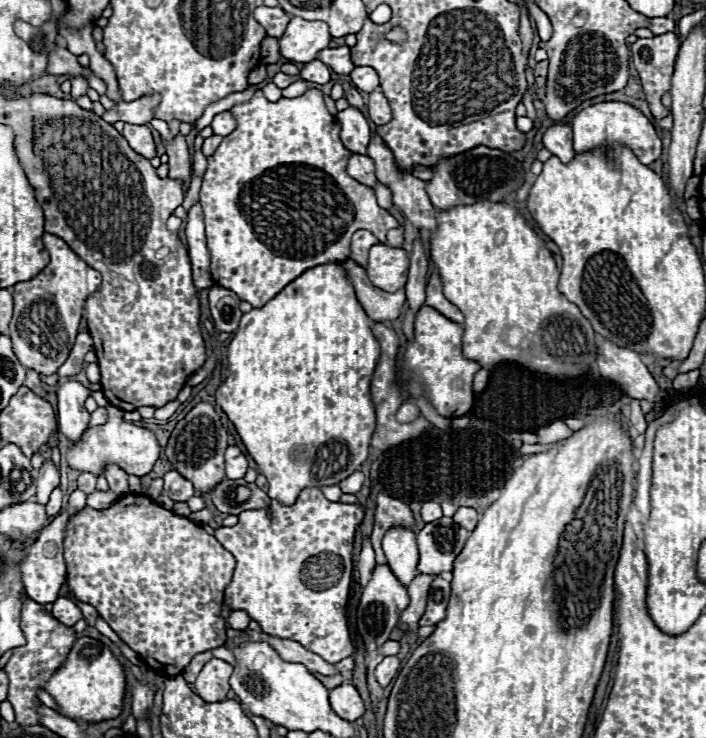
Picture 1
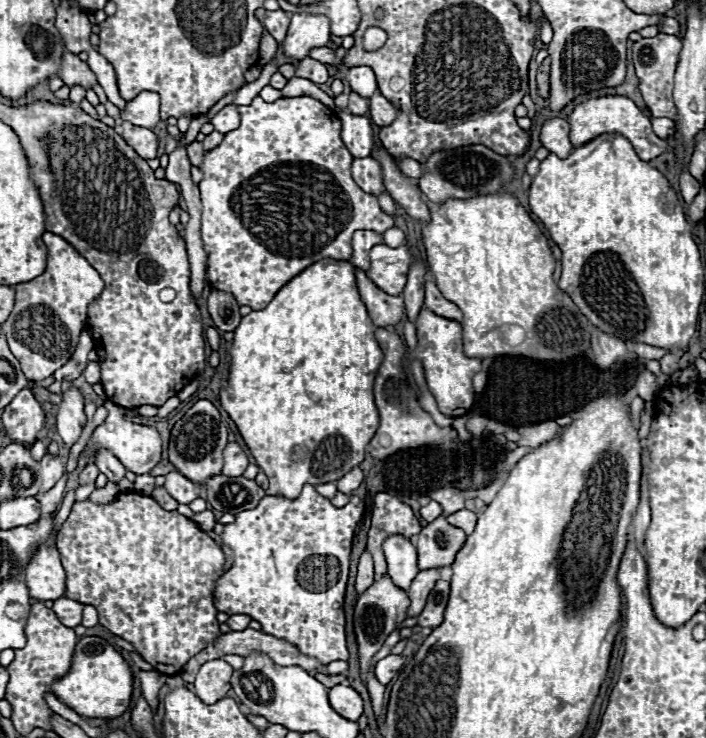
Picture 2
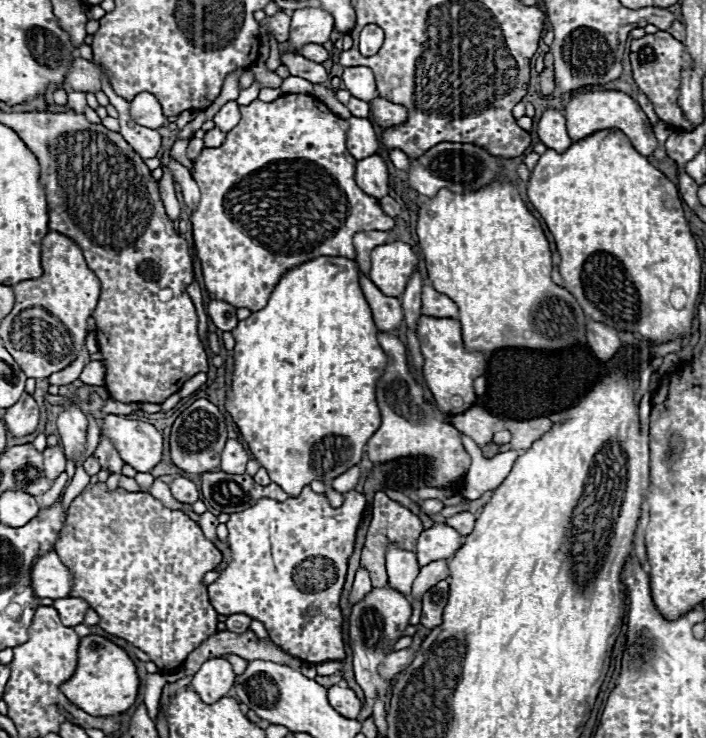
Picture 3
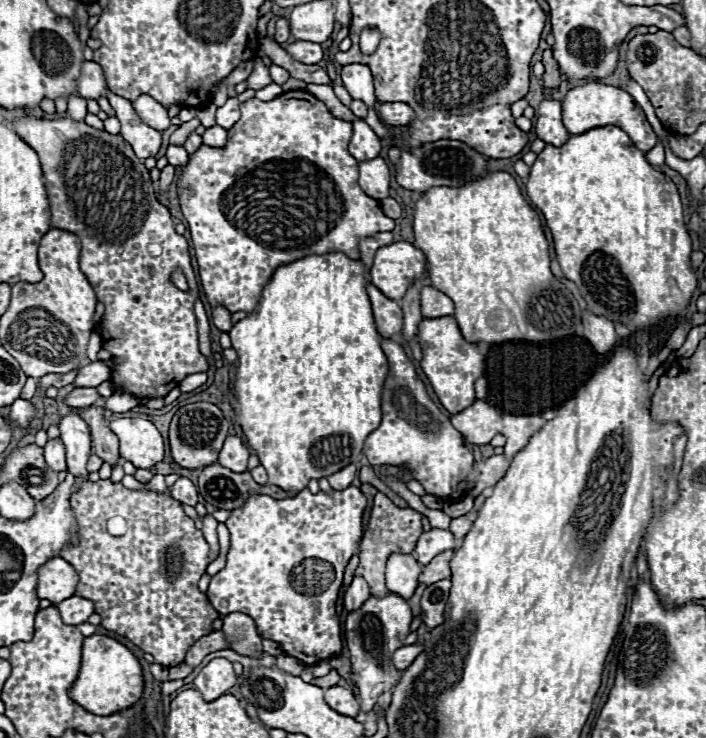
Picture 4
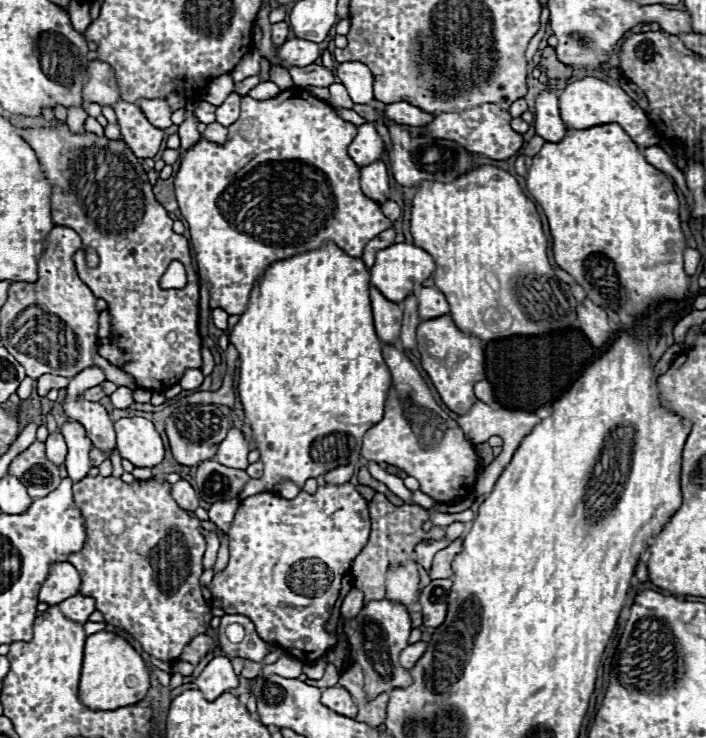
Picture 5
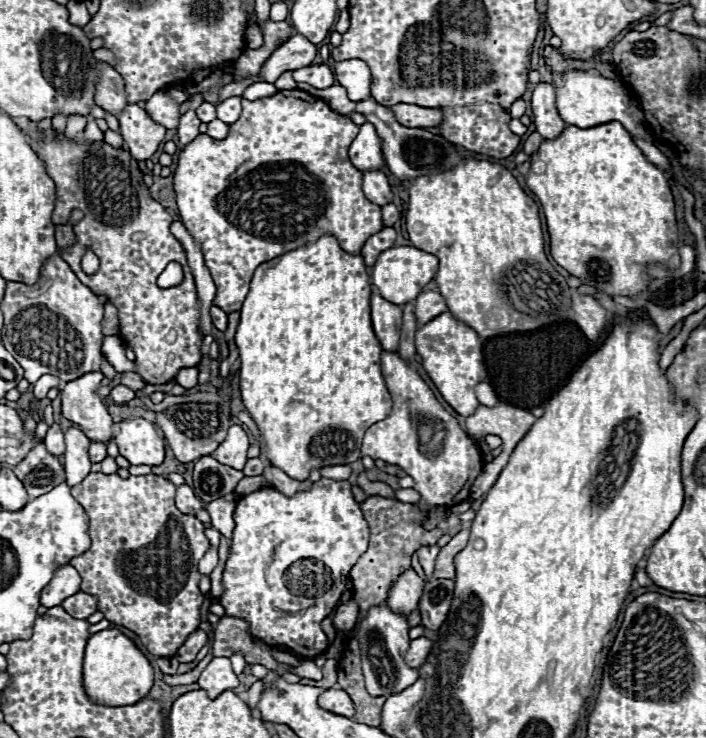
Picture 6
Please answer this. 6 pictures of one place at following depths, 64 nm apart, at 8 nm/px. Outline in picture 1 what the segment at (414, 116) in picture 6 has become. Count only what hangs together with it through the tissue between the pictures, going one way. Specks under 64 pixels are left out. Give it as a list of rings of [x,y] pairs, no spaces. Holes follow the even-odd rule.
[[[380,88],[368,94],[366,108],[368,108],[368,116],[370,116],[370,120],[372,120],[376,126],[382,126],[382,124],[386,124],[386,122],[392,120],[390,104],[388,104],[388,100],[384,98],[384,94],[382,94]]]

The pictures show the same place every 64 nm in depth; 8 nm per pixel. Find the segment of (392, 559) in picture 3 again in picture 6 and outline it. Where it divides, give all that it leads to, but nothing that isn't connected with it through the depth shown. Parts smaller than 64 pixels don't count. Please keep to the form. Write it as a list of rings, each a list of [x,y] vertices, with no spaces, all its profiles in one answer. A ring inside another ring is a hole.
[[[412,568],[400,574],[400,578],[390,588],[390,596],[388,596],[390,610],[402,616],[408,616],[412,610],[418,608],[422,588],[424,588],[424,580]]]

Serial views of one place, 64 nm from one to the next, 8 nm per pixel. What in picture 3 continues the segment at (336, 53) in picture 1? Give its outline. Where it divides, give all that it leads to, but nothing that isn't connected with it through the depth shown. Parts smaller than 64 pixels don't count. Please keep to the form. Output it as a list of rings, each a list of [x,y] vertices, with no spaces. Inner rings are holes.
[[[306,44],[298,50],[298,54],[312,60],[312,62],[318,62],[318,64],[328,60],[328,50],[324,46],[318,46],[318,44]]]

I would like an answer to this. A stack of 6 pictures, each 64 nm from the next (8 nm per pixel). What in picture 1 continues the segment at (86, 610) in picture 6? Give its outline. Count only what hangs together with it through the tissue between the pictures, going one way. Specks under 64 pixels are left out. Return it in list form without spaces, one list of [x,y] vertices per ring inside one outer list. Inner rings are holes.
[[[58,598],[58,600],[54,602],[52,614],[54,614],[54,618],[58,618],[64,626],[74,626],[78,620],[82,620],[80,608],[78,608],[72,600],[68,600],[68,598]]]

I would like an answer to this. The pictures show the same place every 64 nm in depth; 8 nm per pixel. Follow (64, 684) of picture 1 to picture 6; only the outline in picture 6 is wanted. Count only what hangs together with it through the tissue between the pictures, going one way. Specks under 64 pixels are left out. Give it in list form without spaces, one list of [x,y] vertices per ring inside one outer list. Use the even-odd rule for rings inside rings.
[[[116,628],[100,630],[88,638],[84,656],[84,686],[92,702],[106,706],[128,706],[142,700],[154,682],[154,668],[140,648]]]

